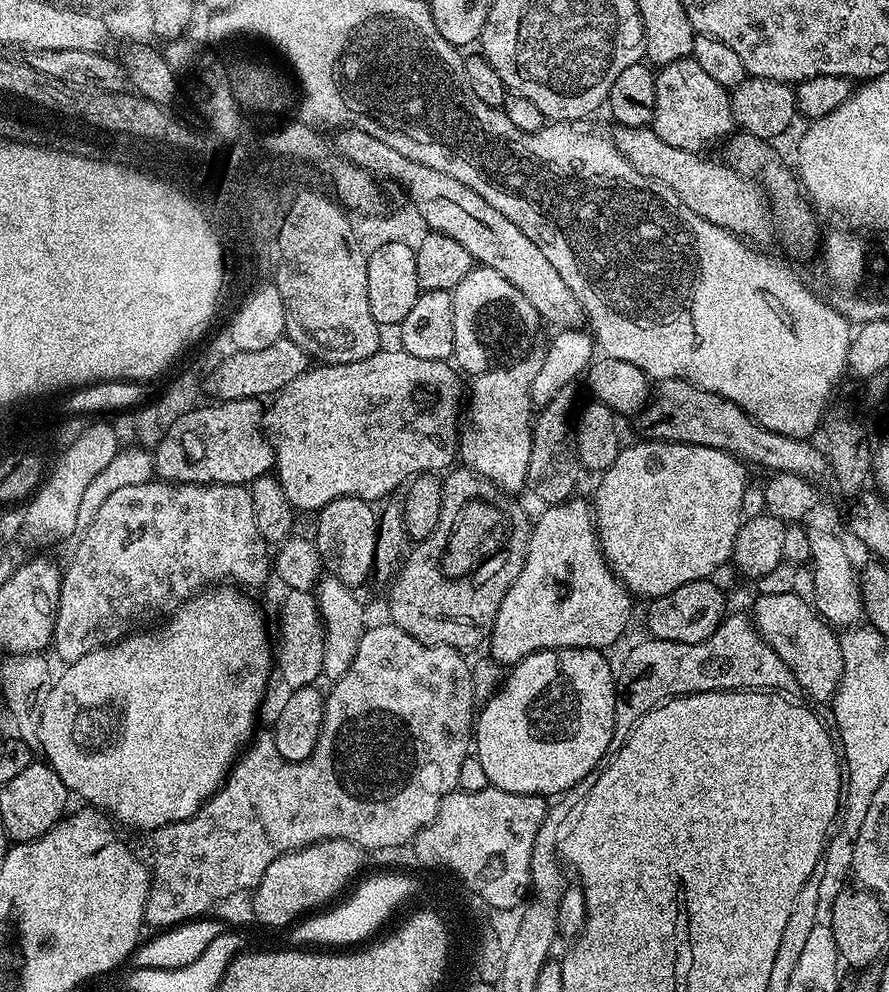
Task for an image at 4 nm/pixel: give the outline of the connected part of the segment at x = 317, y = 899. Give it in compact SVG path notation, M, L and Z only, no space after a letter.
M319 840L308 848L274 858L274 862L266 866L266 874L262 874L258 886L252 892L255 919L268 928L287 929L297 918L335 901L335 896L360 876L358 874L364 864L364 856L365 853L358 845L345 840Z

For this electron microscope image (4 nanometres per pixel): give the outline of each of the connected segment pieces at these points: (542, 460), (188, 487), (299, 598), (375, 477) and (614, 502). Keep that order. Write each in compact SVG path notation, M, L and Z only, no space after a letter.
M571 387L564 388L555 394L550 404L539 409L532 425L532 449L530 450L530 466L528 467L527 487L540 500L545 500L545 505L563 504L573 495L576 483L580 480L582 469L578 458L578 446L576 445L576 416L574 408L572 412L572 391Z
M149 482L122 486L98 506L98 514L87 521L85 528L88 529L72 561L60 577L60 602L51 647L56 648L65 665L159 621L209 586L231 581L241 589L252 590L248 588L266 583L268 572L270 576L270 544L259 533L251 494L243 484Z
M287 589L284 594L284 601L280 604L280 641L277 639L274 644L274 668L278 676L280 672L280 680L285 684L285 689L311 688L317 683L316 679L321 679L322 676L320 667L322 666L322 646L324 645L324 626L320 623L320 611L316 605L316 593L315 591L307 592L306 590Z
M381 350L370 358L362 358L362 362L349 364L329 364L327 366L312 366L303 372L294 382L271 397L266 408L266 435L272 441L272 451L276 453L274 475L280 481L282 490L293 509L302 508L306 512L315 513L328 503L334 502L340 496L356 496L358 499L377 502L383 496L388 496L400 483L411 481L421 474L432 474L435 468L447 469L458 456L458 425L462 420L462 396L460 400L460 380L457 369L451 363L443 360L427 360L414 358L414 354L403 350L387 352Z
M648 440L644 444L632 444L621 447L618 458L608 468L605 468L599 477L600 485L596 488L594 499L594 519L596 530L600 537L600 547L604 550L604 557L608 560L612 572L632 593L633 597L648 596L649 601L656 600L659 596L670 594L678 590L678 586L686 586L686 582L707 580L715 577L716 571L732 560L732 551L736 545L736 535L740 533L740 526L744 512L744 487L748 484L748 472L745 461L730 455L722 450L714 450L710 446L701 444L670 444L662 440Z

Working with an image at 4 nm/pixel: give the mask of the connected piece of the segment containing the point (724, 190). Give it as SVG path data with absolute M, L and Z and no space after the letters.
M617 127L614 132L616 149L625 156L646 178L658 181L662 186L674 190L698 218L714 222L727 232L741 238L747 238L753 245L764 246L774 240L774 221L772 207L764 189L755 179L744 176L727 163L719 164L716 160L703 160L700 152L678 150L678 146L666 146L662 138L652 129Z

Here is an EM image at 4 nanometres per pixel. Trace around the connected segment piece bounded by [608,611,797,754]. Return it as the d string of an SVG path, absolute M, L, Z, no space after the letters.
M733 611L725 615L724 621L714 630L710 638L697 644L683 644L669 640L647 638L636 644L624 660L624 669L619 669L616 685L616 709L614 710L614 738L610 738L609 753L615 754L626 746L626 738L635 730L637 722L673 696L693 696L696 692L730 692L733 690L751 690L753 692L774 692L792 694L797 691L796 680L778 658L778 654L756 631L755 624L747 615Z

